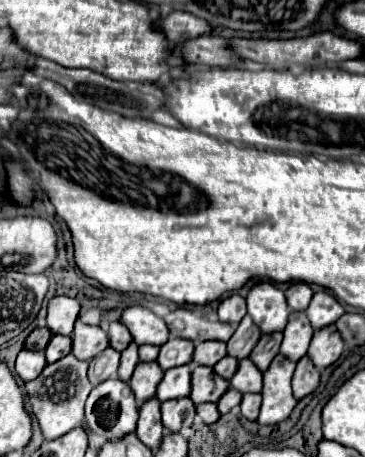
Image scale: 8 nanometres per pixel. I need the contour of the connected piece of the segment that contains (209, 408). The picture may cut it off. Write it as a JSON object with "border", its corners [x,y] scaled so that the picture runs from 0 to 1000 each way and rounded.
{"border":[[[553,882],[537,891],[537,904],[548,908],[548,917],[564,926],[564,930],[581,930],[603,917],[603,904],[592,895],[592,882]]]}

